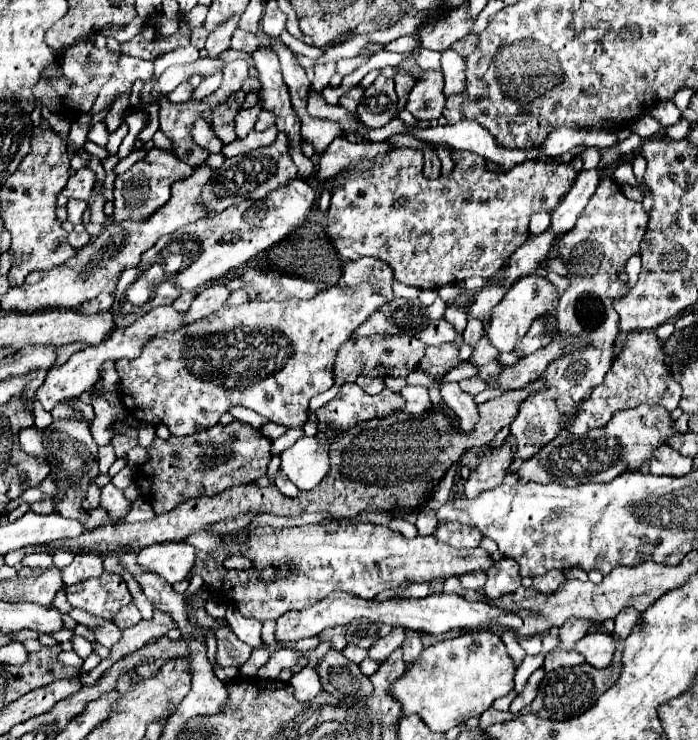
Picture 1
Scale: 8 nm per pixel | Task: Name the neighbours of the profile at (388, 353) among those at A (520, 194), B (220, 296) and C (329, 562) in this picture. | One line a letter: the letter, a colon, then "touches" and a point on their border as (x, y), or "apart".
A: apart
B: apart
C: apart

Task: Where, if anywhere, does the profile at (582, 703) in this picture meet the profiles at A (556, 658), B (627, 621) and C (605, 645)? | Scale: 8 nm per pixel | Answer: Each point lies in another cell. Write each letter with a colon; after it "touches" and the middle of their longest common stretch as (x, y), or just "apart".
A: touches (564, 667)
B: touches (619, 636)
C: touches (610, 660)

